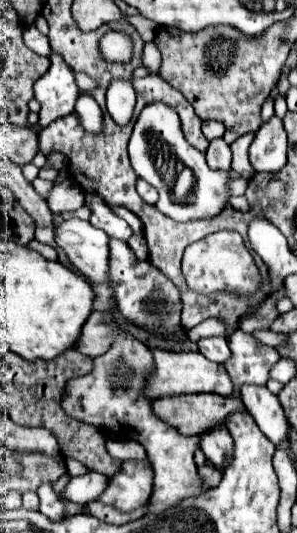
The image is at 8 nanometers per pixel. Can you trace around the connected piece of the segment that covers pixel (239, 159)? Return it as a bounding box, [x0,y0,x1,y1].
[230,133,254,179]

